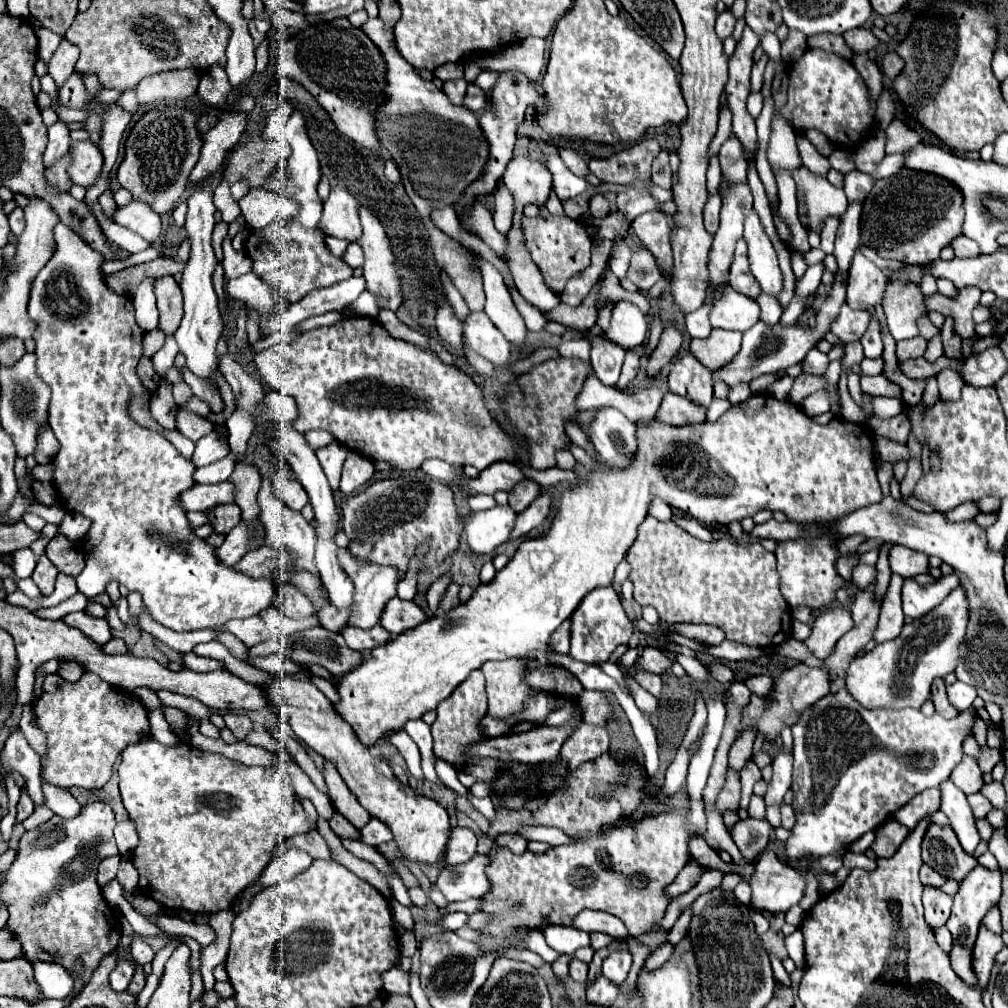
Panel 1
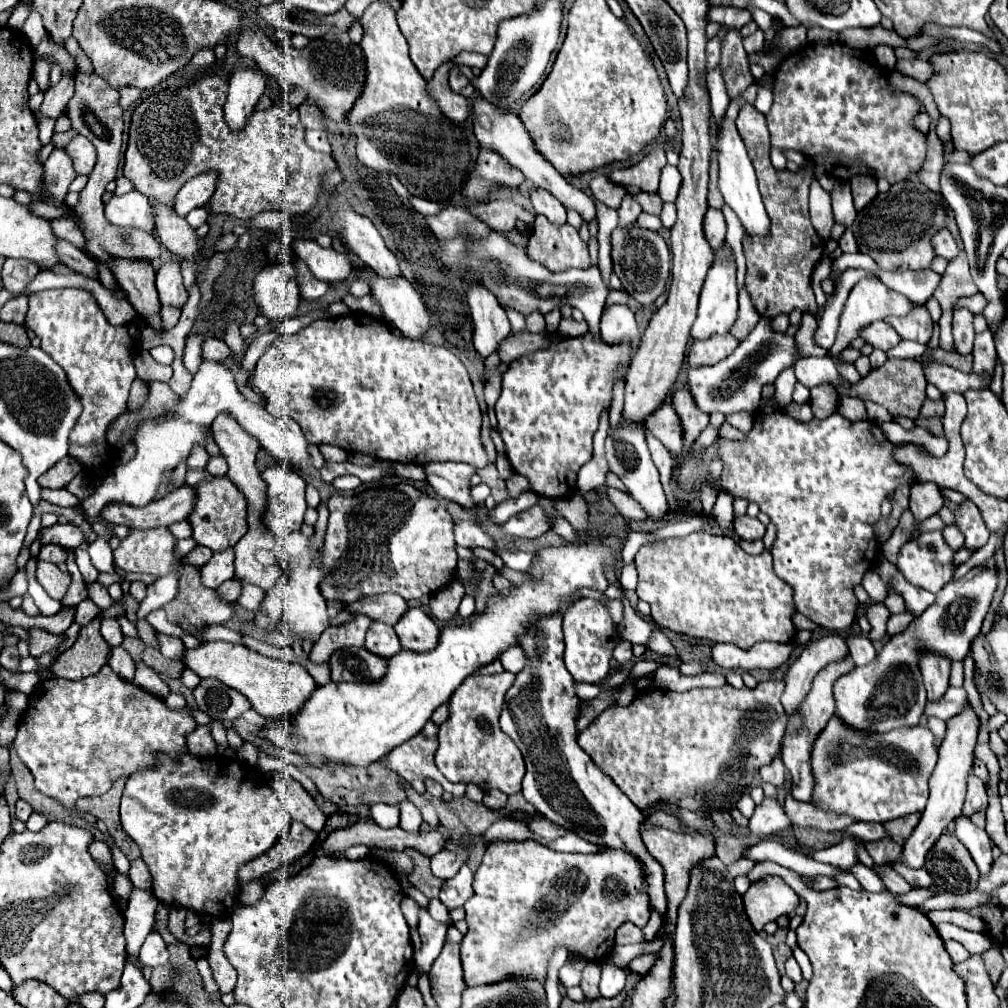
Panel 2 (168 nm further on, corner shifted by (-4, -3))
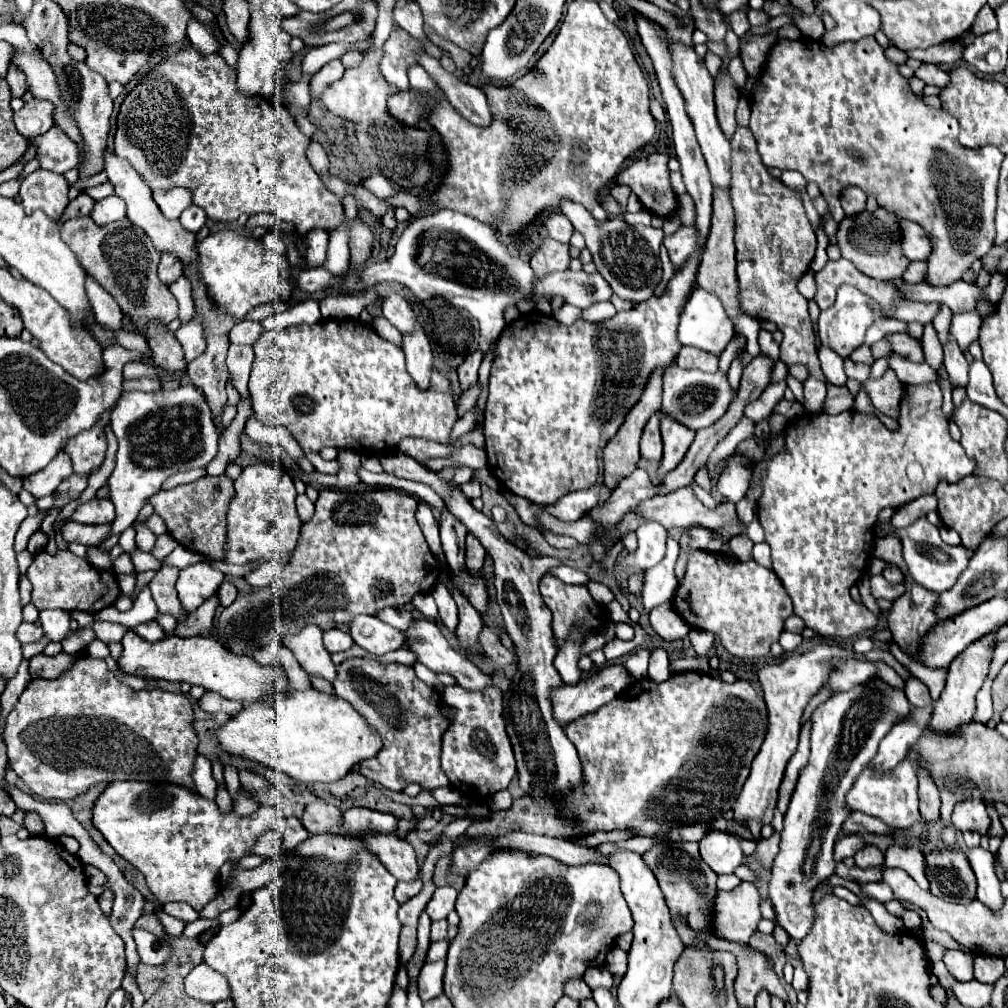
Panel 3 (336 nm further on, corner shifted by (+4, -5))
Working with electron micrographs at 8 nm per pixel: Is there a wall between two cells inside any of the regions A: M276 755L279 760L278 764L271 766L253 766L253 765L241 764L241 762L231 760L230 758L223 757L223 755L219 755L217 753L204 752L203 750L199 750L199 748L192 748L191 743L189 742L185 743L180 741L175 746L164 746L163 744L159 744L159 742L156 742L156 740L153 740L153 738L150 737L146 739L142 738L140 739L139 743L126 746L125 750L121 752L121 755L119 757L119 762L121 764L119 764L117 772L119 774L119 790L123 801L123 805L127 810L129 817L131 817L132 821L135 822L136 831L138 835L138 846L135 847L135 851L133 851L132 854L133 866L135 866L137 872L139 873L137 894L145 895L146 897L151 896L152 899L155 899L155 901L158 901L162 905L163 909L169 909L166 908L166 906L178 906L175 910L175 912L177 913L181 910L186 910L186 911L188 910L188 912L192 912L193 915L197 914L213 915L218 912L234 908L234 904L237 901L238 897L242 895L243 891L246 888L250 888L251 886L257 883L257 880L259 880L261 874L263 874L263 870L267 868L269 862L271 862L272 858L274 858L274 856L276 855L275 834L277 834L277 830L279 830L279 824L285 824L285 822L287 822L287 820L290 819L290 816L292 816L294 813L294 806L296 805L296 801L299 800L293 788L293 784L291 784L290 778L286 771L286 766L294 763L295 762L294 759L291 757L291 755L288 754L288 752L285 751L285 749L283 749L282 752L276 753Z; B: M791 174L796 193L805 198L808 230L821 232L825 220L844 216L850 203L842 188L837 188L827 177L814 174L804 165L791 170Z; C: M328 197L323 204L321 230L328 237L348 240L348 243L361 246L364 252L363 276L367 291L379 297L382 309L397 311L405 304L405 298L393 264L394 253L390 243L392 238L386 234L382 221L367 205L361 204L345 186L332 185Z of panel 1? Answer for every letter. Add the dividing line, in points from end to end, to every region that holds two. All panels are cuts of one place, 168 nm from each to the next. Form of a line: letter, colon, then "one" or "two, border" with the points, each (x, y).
A: one
B: one
C: two, border (361, 204), (357, 208), (361, 233), (356, 242)

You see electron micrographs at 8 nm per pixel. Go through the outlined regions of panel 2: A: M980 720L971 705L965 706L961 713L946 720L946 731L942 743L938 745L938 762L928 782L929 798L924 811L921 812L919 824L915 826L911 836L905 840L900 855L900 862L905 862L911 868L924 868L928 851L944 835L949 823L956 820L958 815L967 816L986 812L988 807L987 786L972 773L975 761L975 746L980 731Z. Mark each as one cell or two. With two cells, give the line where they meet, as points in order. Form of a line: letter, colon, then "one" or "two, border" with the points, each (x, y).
A: two, border (971, 773), (967, 776), (965, 796), (960, 810), (962, 813)

